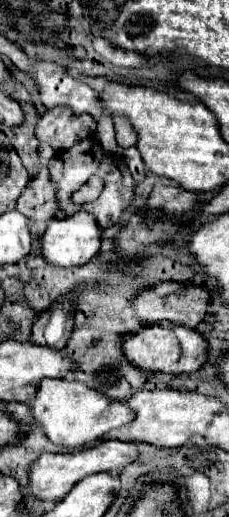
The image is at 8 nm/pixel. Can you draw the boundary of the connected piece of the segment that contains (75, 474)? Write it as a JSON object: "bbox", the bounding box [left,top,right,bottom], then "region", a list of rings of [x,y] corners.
{"bbox":[29,439,139,501],"region":[[[109,439],[101,441],[95,447],[73,451],[73,453],[43,453],[37,463],[31,467],[31,479],[29,479],[29,489],[35,497],[49,501],[49,499],[63,499],[75,483],[79,483],[83,477],[93,475],[97,471],[111,471],[119,473],[123,471],[129,463],[133,463],[139,455],[139,449],[133,443],[125,443],[119,439]]]}

